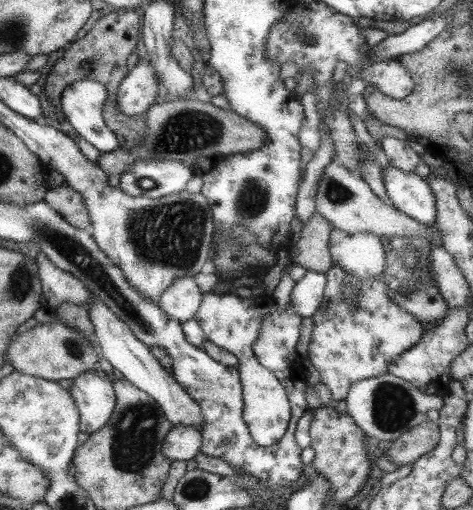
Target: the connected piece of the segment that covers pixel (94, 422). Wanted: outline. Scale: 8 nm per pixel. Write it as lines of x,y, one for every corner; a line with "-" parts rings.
95,368
79,375
68,389
79,413
79,429
83,433
93,433
101,429
115,408
112,381

